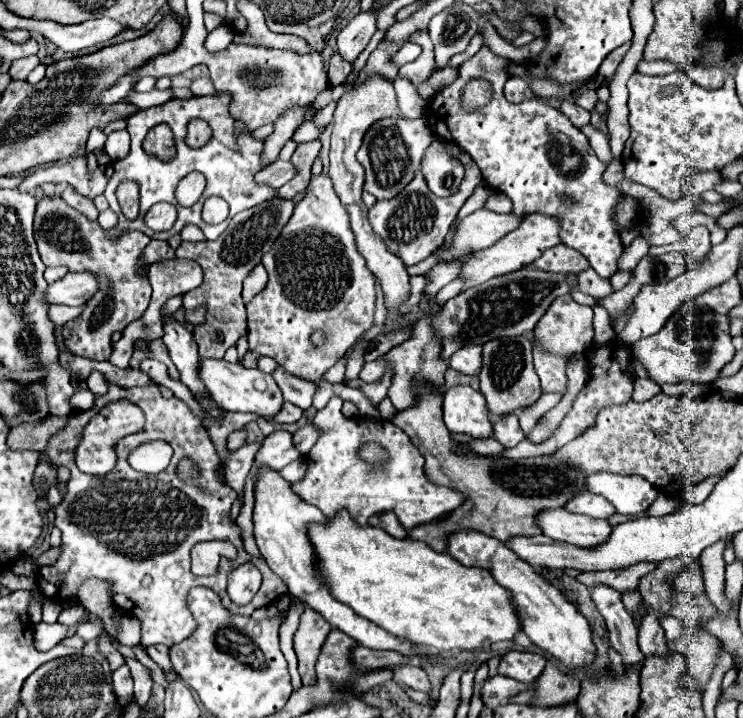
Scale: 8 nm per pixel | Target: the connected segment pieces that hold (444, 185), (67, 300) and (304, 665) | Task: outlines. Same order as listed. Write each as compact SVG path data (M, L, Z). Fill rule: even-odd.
M434 137L420 169L424 173L430 191L436 193L438 197L454 195L464 179L464 165L458 159L448 157L444 145L446 145L444 141Z
M90 271L68 273L64 279L48 287L46 301L62 305L84 305L94 297L98 289L98 277Z
M308 609L300 617L300 627L294 635L294 651L298 655L298 669L302 675L302 683L314 683L316 681L316 661L322 651L322 645L328 637L332 627L320 613L314 609Z

